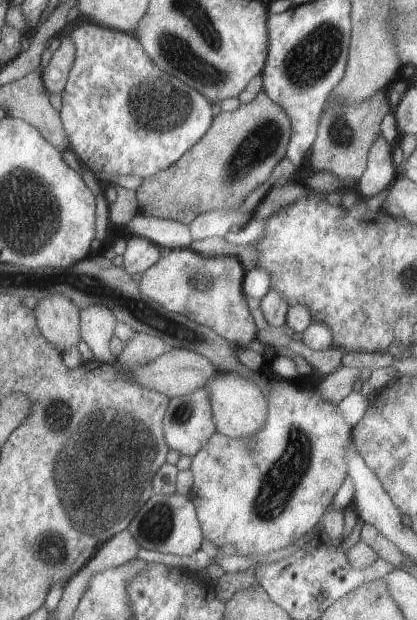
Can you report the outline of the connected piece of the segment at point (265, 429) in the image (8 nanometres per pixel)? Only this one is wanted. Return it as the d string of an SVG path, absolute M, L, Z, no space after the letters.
M276 376L275 380L270 379L270 392L266 397L268 402L267 424L262 426L260 432L256 432L252 436L244 436L240 438L230 438L224 436L220 432L214 433L210 440L200 449L191 459L191 468L194 480L193 487L189 494L189 499L195 504L198 520L204 535L204 538L210 540L220 552L235 554L238 556L248 556L252 554L265 554L286 548L292 545L298 538L305 535L308 531L320 522L320 518L324 516L324 512L336 492L342 486L346 477L348 477L348 466L346 466L346 448L348 444L352 444L352 427L344 420L340 408L334 402L328 402L322 398L322 394L318 390L308 390L308 388L298 388L292 380L286 380L282 376Z

